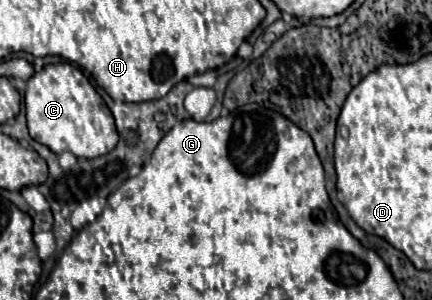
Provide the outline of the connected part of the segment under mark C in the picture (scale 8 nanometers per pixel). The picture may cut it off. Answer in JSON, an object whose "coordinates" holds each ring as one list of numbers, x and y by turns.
{"coordinates":[[49,64,33,74,25,88,25,108,31,138,55,154,73,152,77,158,99,158,117,146,119,134,111,110,75,64]]}

